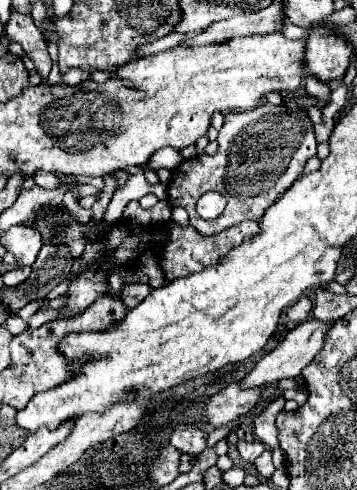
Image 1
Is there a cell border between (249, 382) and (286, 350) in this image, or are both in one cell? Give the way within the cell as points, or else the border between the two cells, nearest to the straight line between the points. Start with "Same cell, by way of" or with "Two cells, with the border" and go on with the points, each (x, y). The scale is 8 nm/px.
Same cell, by way of (268, 367)

